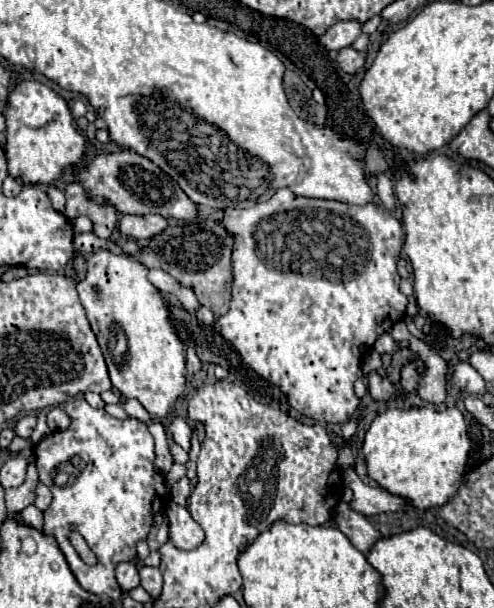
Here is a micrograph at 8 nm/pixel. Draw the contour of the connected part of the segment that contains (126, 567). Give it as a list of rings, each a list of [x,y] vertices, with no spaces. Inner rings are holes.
[[[119,562],[115,568],[115,574],[123,592],[129,592],[131,588],[139,586],[139,572],[133,562]]]

